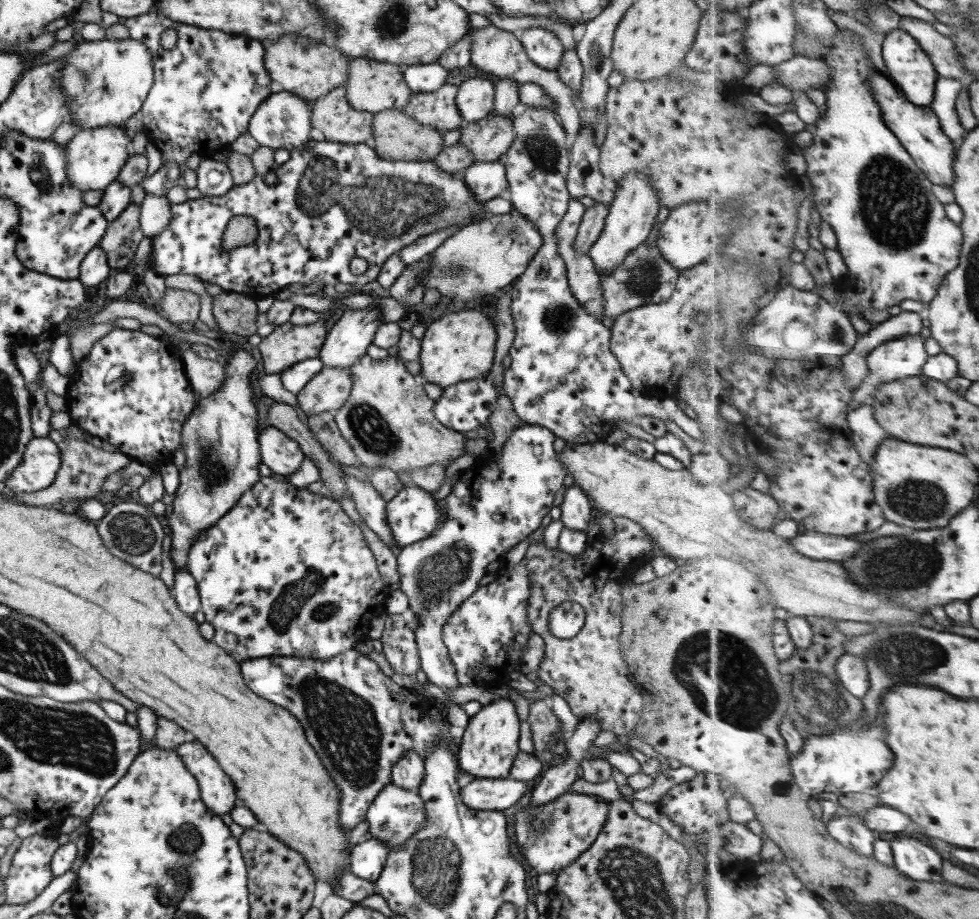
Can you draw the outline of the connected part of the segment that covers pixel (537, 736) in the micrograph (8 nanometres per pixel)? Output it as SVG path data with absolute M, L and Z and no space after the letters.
M527 700L528 716L526 722L529 724L532 738L532 755L542 762L546 767L560 765L561 757L553 754L549 749L551 736L560 732L559 719L546 700Z

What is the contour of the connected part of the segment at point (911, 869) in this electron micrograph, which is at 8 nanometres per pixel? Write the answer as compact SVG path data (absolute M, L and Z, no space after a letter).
M897 838L892 842L895 867L912 880L941 882L943 858L931 846L915 838Z

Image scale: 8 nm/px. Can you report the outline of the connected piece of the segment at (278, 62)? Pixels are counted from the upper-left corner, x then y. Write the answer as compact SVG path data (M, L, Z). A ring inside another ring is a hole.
M289 33L273 42L267 41L264 47L263 64L269 72L271 93L287 91L311 103L347 80L350 59L330 44Z

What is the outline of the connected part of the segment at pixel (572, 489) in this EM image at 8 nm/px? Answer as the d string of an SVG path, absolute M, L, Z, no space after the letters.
M572 484L564 490L558 498L557 505L560 507L560 521L563 527L585 533L592 513L587 496L579 487Z

